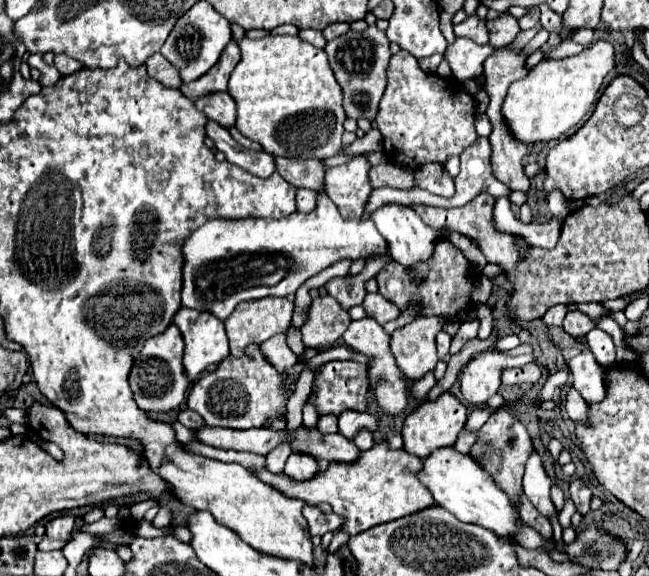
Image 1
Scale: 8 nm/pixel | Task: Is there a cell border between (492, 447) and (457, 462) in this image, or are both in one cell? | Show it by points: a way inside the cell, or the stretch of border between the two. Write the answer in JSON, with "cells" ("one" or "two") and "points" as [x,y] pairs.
{"cells":"two","points":[[470,454],[490,475],[490,478],[495,480],[497,487],[509,496],[511,505],[518,514]]}

